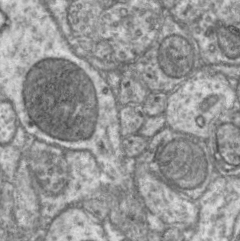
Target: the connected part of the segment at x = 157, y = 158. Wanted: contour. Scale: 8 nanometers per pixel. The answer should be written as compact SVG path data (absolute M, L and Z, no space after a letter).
M164 127L149 139L146 150L135 158L137 166L145 166L174 191L186 195L192 201L204 194L217 174L205 140L190 134Z

